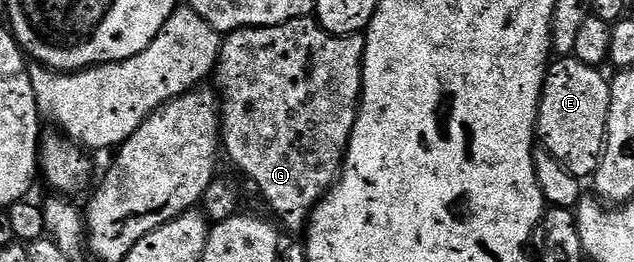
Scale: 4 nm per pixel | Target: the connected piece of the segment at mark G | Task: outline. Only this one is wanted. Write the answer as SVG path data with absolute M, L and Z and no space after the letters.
M311 16L296 17L281 25L267 25L257 29L236 29L223 38L220 46L220 57L216 60L214 78L220 84L218 88L218 112L220 114L220 136L222 149L228 157L256 184L258 192L264 196L264 201L280 216L279 224L292 233L303 234L306 222L317 201L328 194L328 190L336 184L344 163L344 155L348 152L348 140L352 134L352 125L356 122L357 105L360 99L360 76L364 70L364 37L349 35L337 37L328 33Z

